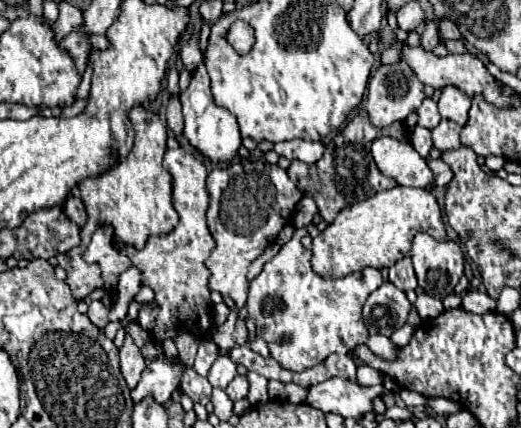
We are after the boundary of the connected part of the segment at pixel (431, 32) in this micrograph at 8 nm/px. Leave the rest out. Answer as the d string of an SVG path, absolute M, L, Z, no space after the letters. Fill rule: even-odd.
M427 21L425 23L425 31L421 35L421 47L425 51L431 51L437 45L439 45L439 25L433 23L433 21Z

